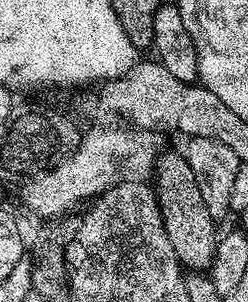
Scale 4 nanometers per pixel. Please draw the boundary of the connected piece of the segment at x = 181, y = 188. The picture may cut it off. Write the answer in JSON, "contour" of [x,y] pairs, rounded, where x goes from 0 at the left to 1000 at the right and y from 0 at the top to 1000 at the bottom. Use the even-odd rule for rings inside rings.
{"contour":[[[738,507],[661,510],[633,530],[621,626],[629,672],[645,679],[653,742],[669,755],[685,808],[702,808],[702,834],[718,848],[730,884],[762,897],[766,891],[835,897],[871,844],[875,738],[847,715],[815,662],[815,636],[798,623],[782,556],[766,556],[754,520]]]}

